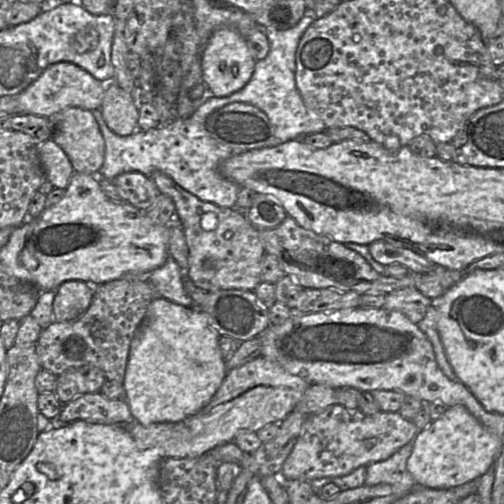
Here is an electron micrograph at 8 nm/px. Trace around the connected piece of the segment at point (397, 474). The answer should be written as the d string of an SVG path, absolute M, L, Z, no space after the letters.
M415 438L386 460L368 464L365 485L401 484L409 490L415 487L416 481L407 469L414 442Z

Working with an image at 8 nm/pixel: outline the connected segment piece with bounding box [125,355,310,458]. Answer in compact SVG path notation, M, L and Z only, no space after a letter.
M258 356L229 370L209 404L195 415L176 423L142 425L136 421L125 425L140 449L161 447L166 458L194 458L215 447L235 442L240 430L255 431L272 423L280 423L301 400L310 383L290 374L275 362Z

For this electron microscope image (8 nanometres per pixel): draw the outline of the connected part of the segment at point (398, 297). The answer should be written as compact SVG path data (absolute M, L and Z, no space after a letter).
M405 287L385 296L384 306L388 310L396 310L403 313L415 324L420 322L432 304L432 299L423 295L414 287Z

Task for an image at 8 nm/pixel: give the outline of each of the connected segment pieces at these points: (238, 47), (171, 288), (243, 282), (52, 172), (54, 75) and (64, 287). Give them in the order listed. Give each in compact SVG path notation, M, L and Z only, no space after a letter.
M221 27L208 39L202 52L202 77L208 91L216 97L227 97L241 90L251 79L256 60L246 39L235 29Z
M169 257L162 266L146 273L146 275L148 275L148 281L153 286L156 296L162 296L172 302L190 307L195 303L185 290L183 273L184 271L175 259Z
M155 171L149 177L155 182L160 193L169 196L175 203L176 216L183 227L189 249L189 265L186 274L194 284L208 292L227 289L254 291L262 281L262 259L266 251L259 236L259 230L248 220L246 212L237 207L222 207L213 202L203 201L182 188L171 177L161 171Z
M50 138L39 144L38 153L45 176L54 188L66 189L75 171L64 150Z
M58 62L47 67L25 90L18 94L23 113L53 118L59 112L79 107L96 110L101 107L106 84L97 80L89 72L70 62Z
M69 280L56 289L53 302L53 320L72 321L79 318L90 306L94 286L85 281Z

